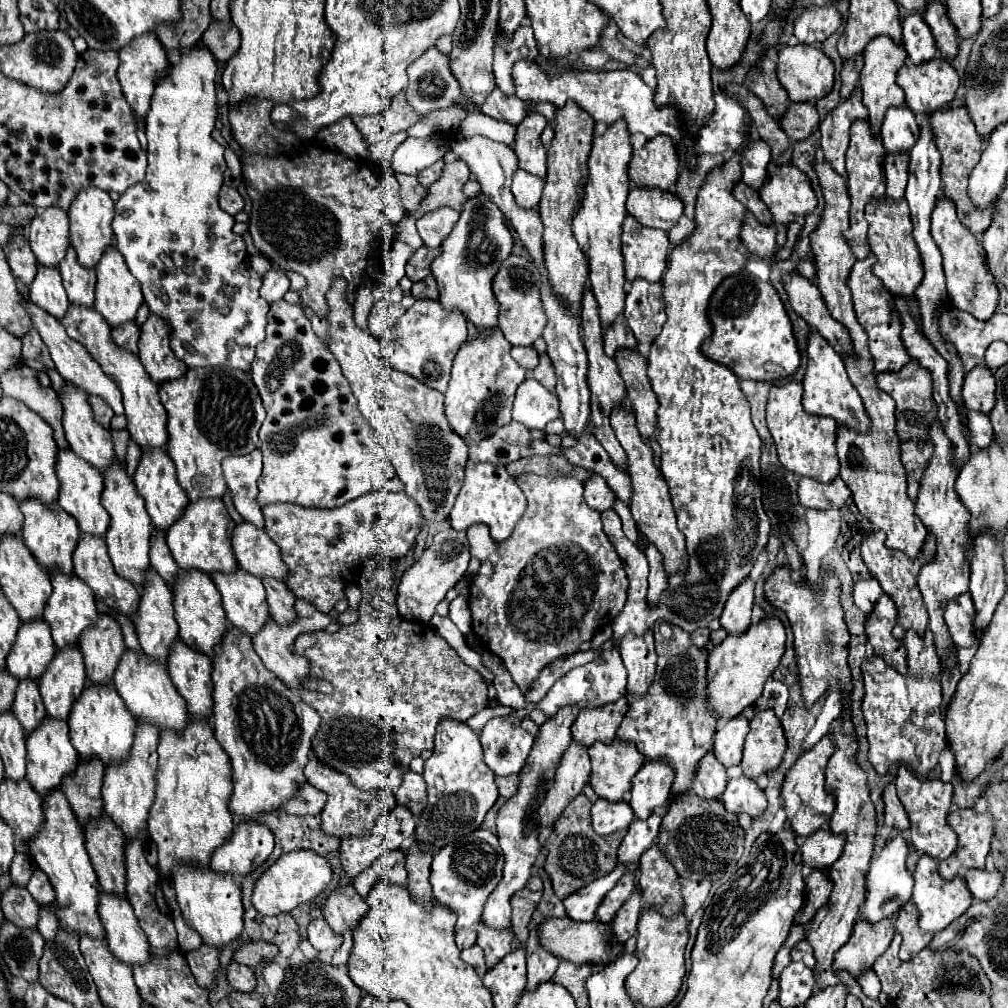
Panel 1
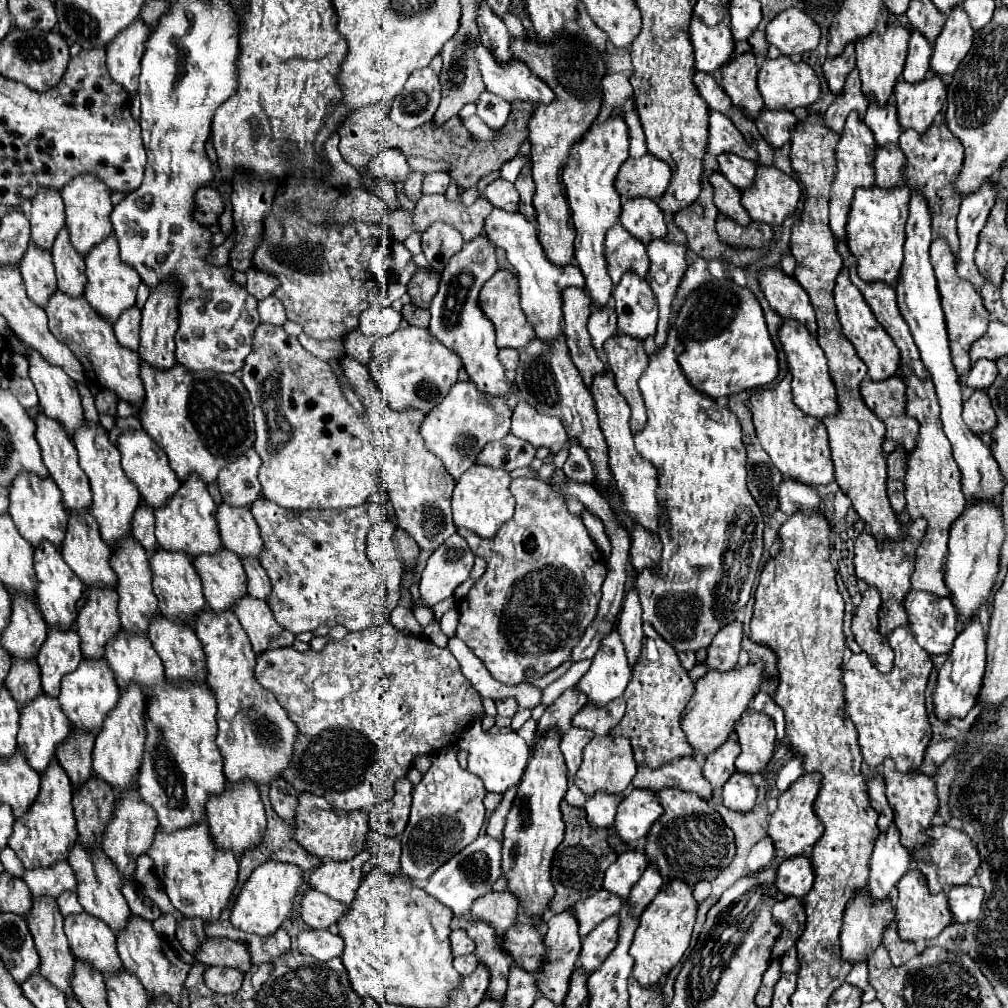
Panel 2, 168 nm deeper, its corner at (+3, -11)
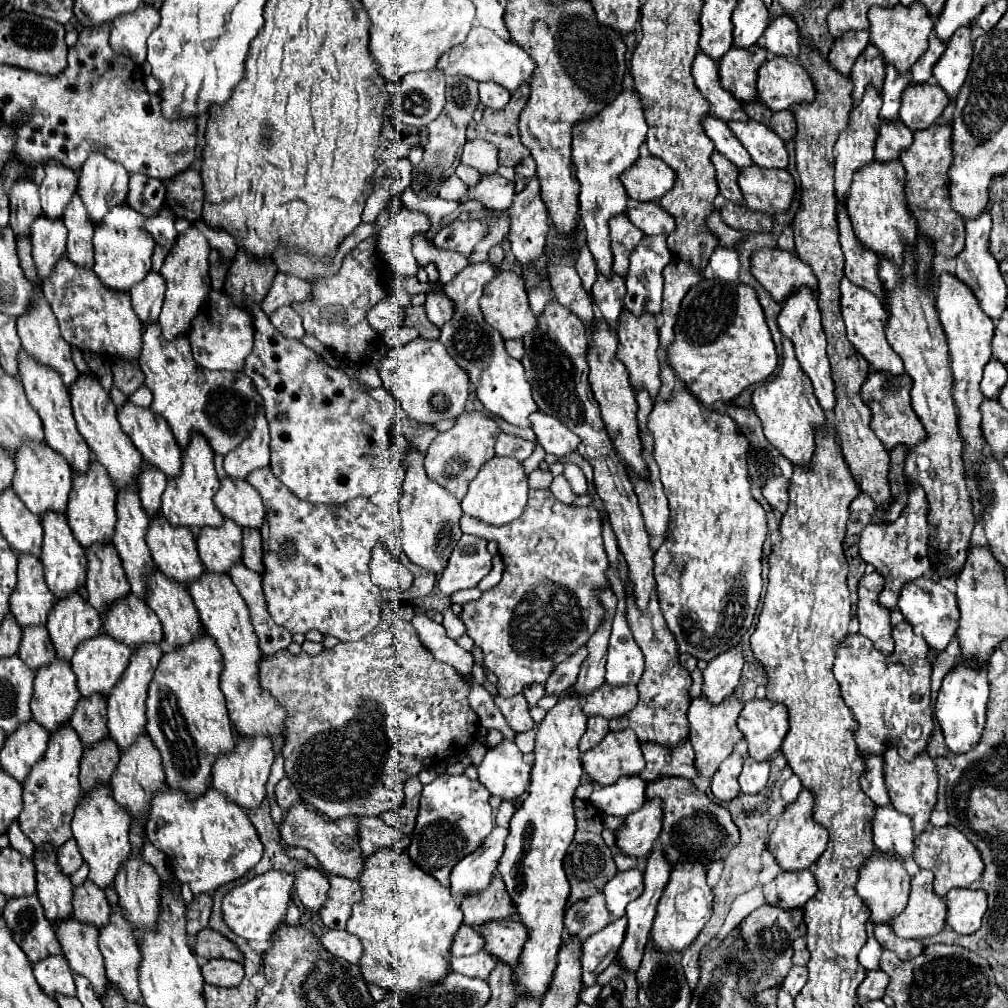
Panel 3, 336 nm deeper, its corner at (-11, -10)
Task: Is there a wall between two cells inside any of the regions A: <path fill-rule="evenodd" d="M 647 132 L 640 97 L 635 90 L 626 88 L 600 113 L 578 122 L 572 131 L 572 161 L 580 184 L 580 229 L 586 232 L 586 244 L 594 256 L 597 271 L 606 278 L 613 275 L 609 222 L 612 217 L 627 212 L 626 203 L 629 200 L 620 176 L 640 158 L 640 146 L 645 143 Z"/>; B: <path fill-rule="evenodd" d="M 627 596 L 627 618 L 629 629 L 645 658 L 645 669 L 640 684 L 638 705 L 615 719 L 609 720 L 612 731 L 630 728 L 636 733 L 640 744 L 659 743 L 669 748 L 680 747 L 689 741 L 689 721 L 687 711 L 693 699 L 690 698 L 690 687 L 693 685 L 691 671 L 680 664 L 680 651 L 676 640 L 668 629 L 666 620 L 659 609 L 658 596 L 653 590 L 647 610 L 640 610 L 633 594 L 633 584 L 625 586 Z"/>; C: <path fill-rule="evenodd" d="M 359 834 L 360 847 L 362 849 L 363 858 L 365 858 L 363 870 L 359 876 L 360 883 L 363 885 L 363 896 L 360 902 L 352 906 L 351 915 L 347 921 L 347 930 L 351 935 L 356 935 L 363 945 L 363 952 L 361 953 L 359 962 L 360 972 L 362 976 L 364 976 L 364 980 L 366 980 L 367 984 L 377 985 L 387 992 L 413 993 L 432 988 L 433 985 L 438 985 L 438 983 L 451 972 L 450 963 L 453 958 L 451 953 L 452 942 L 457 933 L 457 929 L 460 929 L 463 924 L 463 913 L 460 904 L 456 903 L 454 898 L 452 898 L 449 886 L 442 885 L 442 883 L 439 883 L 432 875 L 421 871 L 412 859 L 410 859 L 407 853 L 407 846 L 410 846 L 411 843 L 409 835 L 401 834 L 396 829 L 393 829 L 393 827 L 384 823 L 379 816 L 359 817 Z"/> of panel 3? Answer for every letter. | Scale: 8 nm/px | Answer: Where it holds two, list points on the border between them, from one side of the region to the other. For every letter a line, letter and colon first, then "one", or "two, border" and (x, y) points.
A: one
B: one
C: two, border (406, 851), (383, 846), (365, 858)

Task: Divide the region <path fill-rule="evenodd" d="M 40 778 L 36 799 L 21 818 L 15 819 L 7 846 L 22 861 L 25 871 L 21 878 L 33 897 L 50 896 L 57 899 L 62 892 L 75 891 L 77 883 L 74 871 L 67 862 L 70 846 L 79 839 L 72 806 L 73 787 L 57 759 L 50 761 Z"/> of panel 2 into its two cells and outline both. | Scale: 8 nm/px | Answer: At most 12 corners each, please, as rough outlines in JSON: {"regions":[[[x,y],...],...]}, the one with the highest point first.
{"regions":[[[57,759],[7,846],[24,869],[67,861],[79,839]],[[67,861],[21,876],[33,897],[57,899],[75,891],[77,878]]]}

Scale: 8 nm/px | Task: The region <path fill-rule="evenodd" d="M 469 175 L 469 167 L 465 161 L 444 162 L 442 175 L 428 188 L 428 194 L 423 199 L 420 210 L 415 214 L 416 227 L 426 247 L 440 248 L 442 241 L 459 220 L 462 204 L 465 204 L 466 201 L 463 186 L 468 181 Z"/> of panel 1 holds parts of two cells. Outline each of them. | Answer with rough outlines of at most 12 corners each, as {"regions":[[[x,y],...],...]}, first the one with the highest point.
{"regions":[[[465,161],[444,162],[415,217],[442,206],[460,212],[468,181]],[[442,206],[416,218],[426,247],[440,248],[460,212]]]}

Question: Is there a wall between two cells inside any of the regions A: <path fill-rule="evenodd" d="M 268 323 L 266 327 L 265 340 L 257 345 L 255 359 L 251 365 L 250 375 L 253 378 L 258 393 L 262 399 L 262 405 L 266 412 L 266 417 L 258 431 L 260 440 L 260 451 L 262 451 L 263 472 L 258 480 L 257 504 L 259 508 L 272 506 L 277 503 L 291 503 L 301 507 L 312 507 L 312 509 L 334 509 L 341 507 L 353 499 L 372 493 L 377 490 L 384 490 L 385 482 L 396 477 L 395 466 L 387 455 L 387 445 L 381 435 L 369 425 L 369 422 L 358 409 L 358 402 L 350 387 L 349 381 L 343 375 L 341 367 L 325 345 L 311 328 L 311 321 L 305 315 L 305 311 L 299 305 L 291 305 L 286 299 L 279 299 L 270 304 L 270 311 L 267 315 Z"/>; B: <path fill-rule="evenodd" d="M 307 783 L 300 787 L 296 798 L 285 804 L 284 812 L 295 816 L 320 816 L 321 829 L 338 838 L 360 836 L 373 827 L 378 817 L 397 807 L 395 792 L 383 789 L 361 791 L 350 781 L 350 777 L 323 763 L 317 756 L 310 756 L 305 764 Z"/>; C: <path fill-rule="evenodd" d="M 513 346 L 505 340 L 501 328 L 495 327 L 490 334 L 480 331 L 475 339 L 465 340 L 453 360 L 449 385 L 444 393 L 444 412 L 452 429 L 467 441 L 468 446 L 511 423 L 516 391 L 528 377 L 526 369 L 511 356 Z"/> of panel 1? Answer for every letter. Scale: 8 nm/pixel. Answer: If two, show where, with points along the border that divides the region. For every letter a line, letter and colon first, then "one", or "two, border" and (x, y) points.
A: one
B: two, border (307, 782), (319, 788), (325, 794), (326, 798), (320, 815)
C: one

